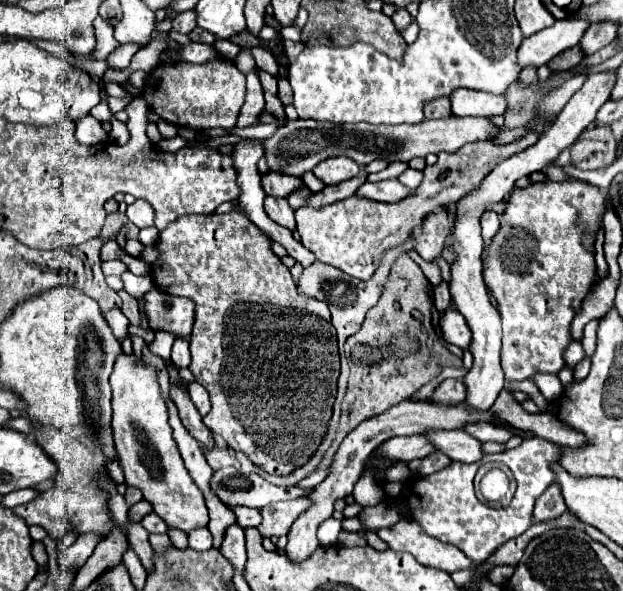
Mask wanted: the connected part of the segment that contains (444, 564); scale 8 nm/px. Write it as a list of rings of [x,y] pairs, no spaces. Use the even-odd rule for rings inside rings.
[[[406,518],[388,528],[378,528],[376,534],[396,552],[410,552],[422,566],[432,566],[444,572],[464,570],[472,564],[458,548],[444,544],[422,532],[414,518]]]

